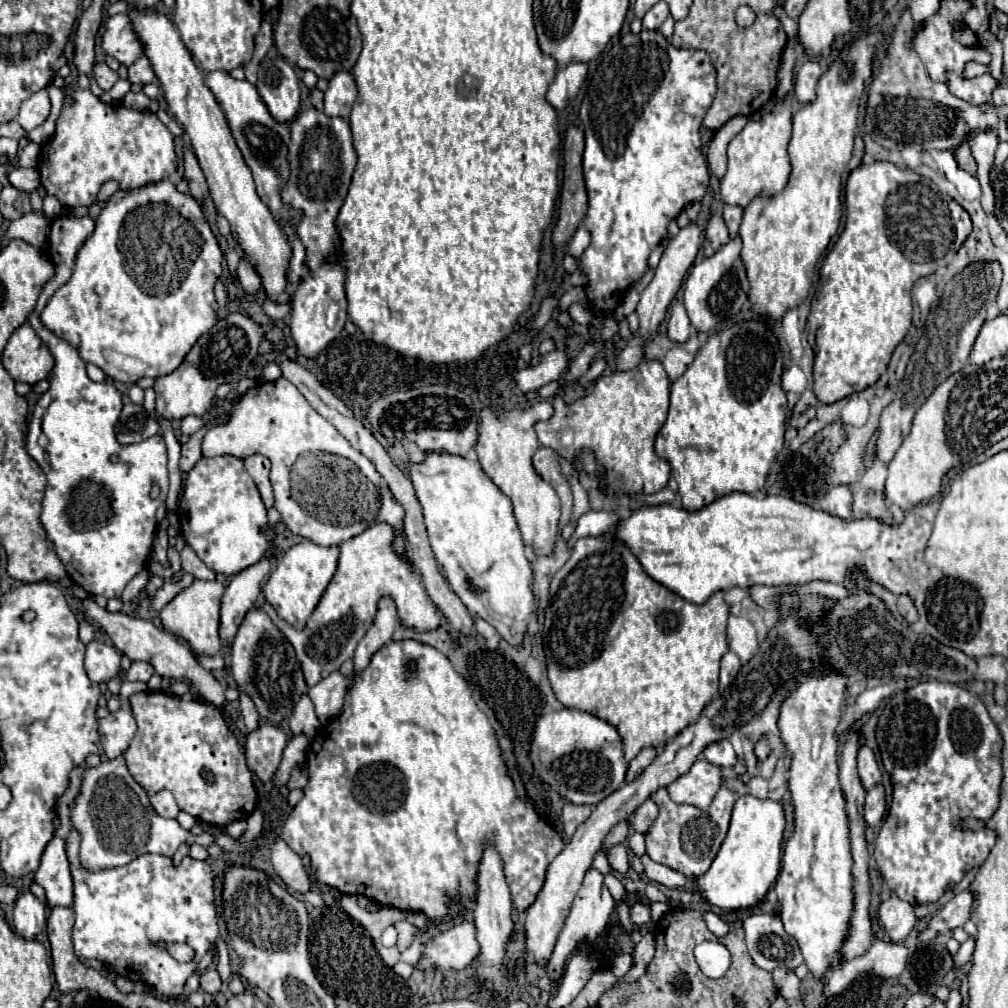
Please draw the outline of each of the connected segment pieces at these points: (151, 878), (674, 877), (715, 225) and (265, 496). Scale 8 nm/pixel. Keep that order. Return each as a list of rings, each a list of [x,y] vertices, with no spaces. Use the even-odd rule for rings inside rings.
[[[72,830],[66,838],[66,856],[70,862],[72,880],[74,880],[72,908],[74,908],[76,924],[74,924],[72,938],[74,938],[76,956],[82,960],[96,958],[102,964],[106,964],[112,972],[124,978],[140,980],[154,986],[154,990],[160,992],[164,998],[178,998],[182,994],[184,982],[196,970],[196,964],[206,954],[206,950],[214,946],[218,936],[218,922],[216,922],[216,910],[214,910],[214,878],[212,878],[210,866],[190,856],[186,856],[180,862],[180,866],[176,866],[168,856],[144,854],[134,858],[126,866],[94,874],[80,866],[78,846],[80,846],[80,834]],[[174,942],[184,942],[192,946],[196,952],[194,960],[182,964],[172,956],[168,956],[166,948],[160,948],[160,944],[174,944]]]
[[[648,854],[640,856],[640,860],[642,860],[642,864],[644,864],[644,874],[646,874],[650,880],[660,882],[660,884],[664,884],[664,886],[668,886],[668,888],[684,890],[684,892],[694,892],[694,890],[696,890],[690,878],[686,878],[686,876],[680,874],[680,872],[674,872],[674,870],[668,868],[668,866],[662,866],[662,864],[654,862]]]
[[[712,216],[708,226],[706,226],[706,232],[704,232],[704,250],[706,250],[706,256],[712,256],[728,240],[730,240],[728,238],[728,228],[726,228],[724,220],[720,216]]]
[[[254,454],[244,460],[244,466],[248,474],[254,478],[254,482],[258,486],[258,490],[260,490],[264,506],[272,508],[274,506],[274,494],[272,494],[272,486],[270,486],[269,480],[270,461],[260,454]]]

